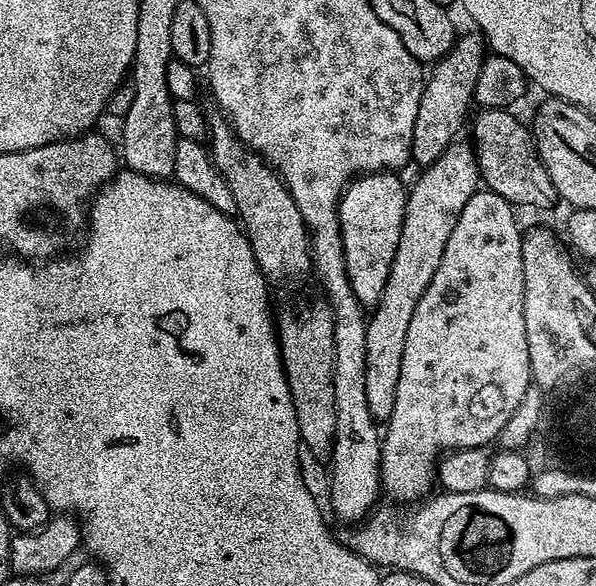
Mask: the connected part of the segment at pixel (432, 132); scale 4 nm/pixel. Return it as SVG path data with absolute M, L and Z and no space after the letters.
M471 30L459 37L456 45L441 58L431 65L430 75L424 82L422 102L418 102L418 119L414 121L414 138L412 139L412 160L420 166L433 164L448 147L457 143L460 131L465 131L466 121L469 119L468 107L474 104L474 86L478 82L478 74L482 74L482 66L486 59L486 41L479 31Z

